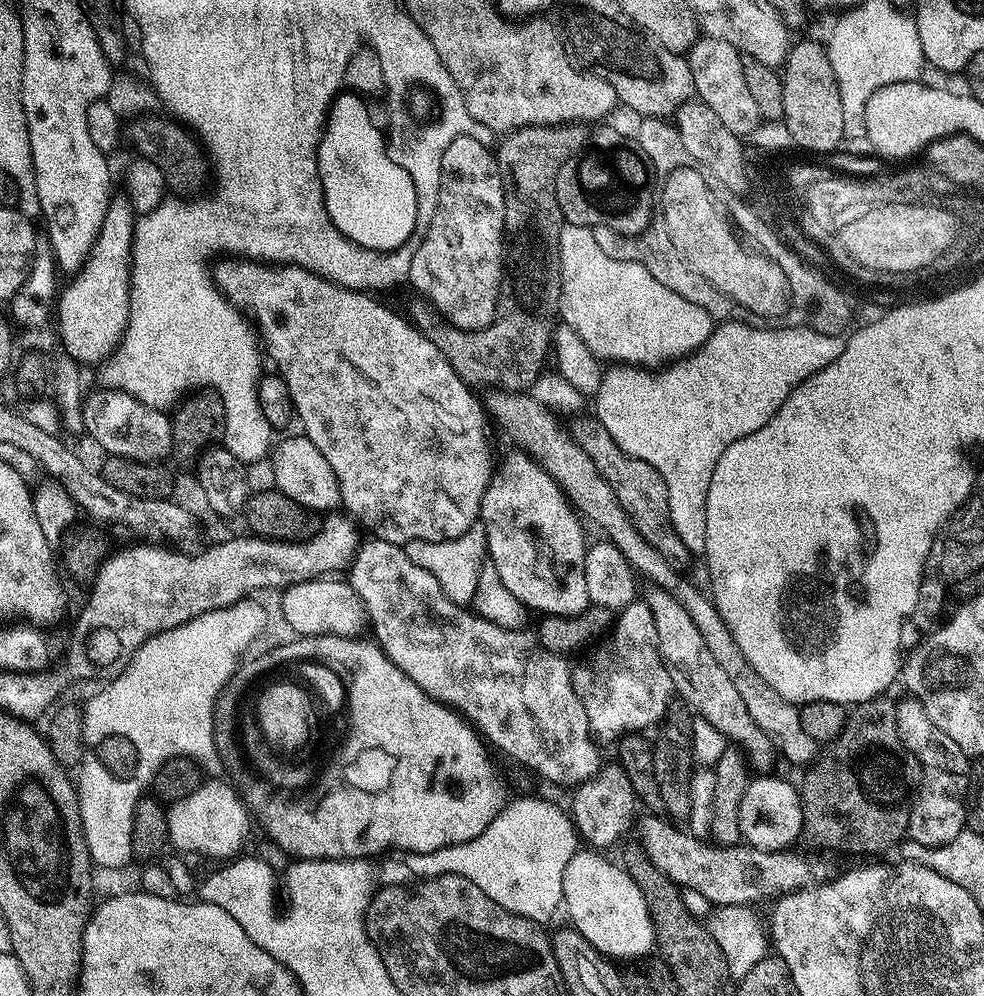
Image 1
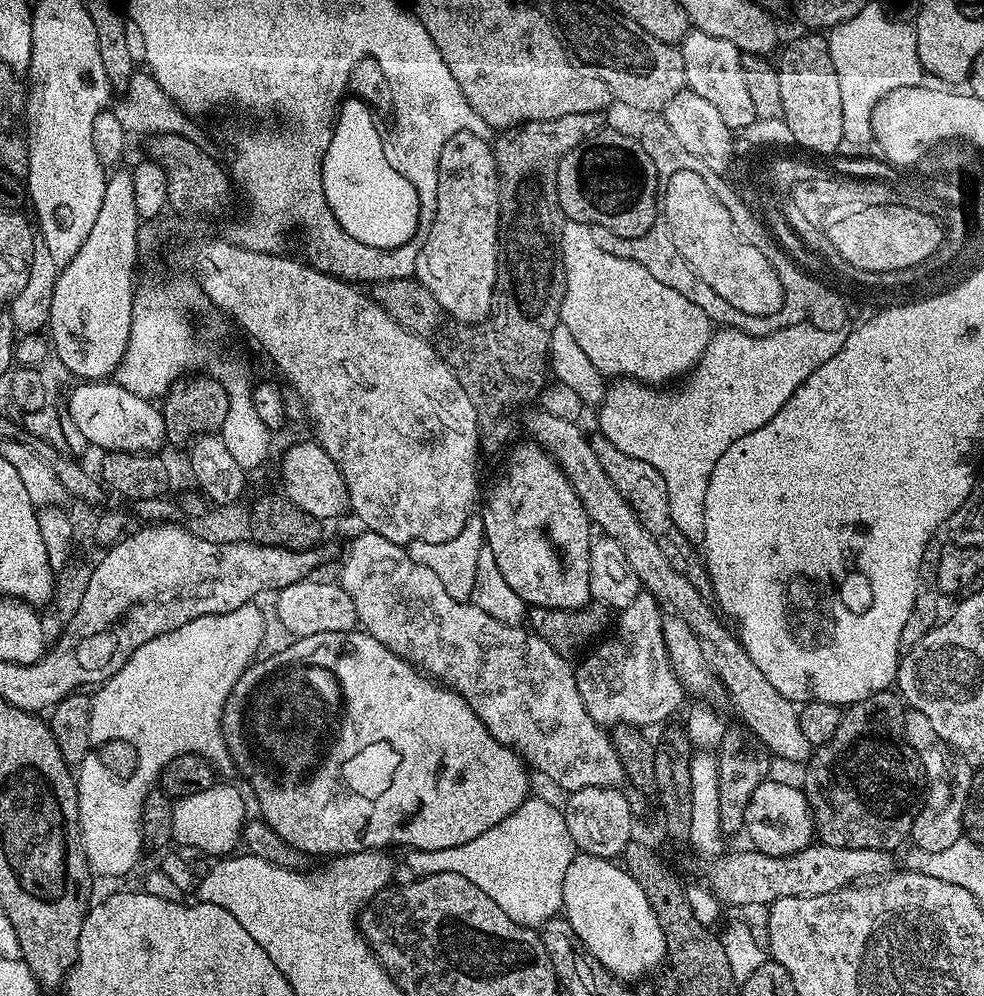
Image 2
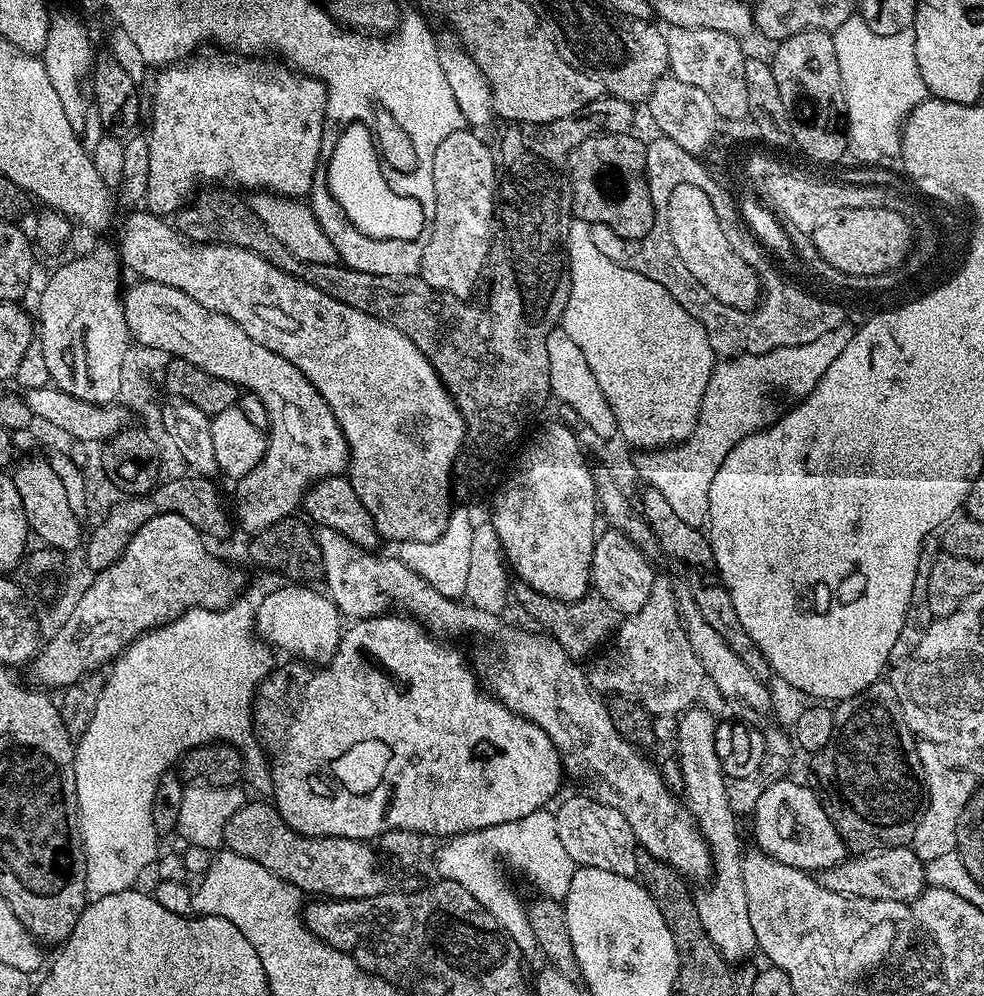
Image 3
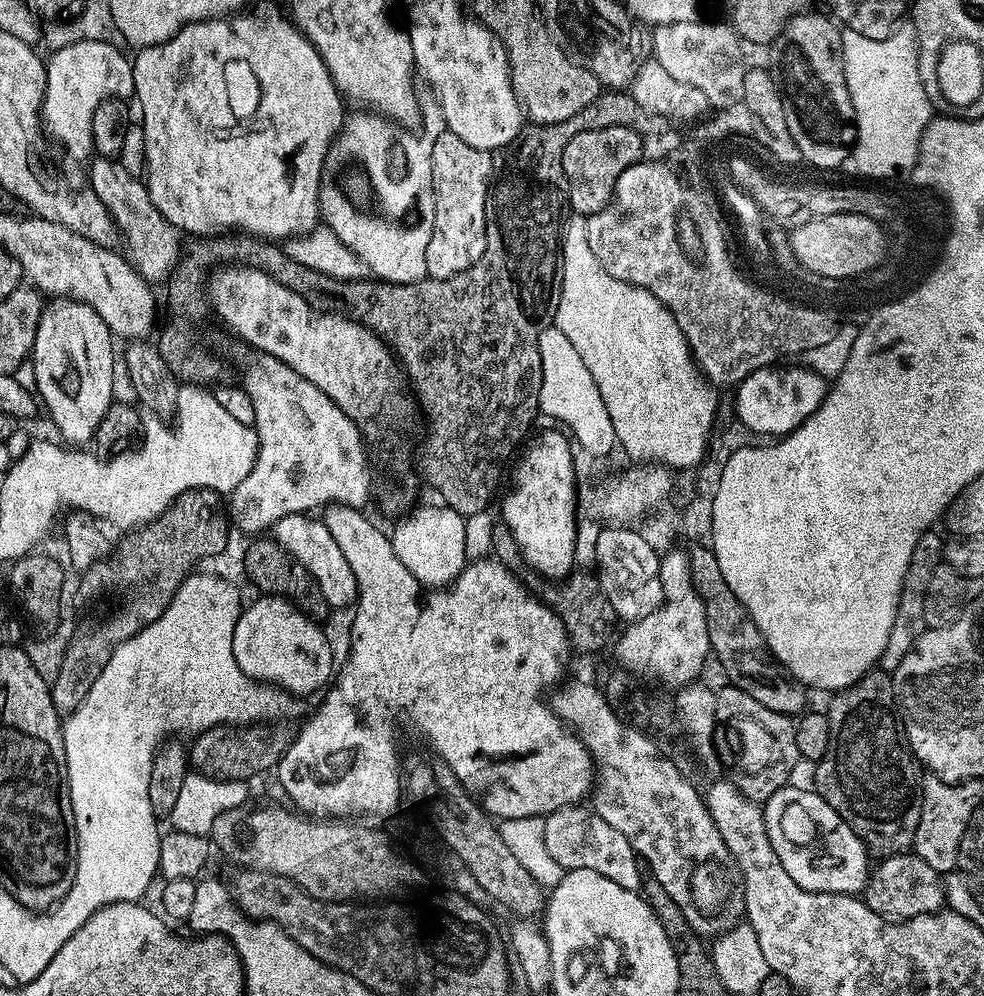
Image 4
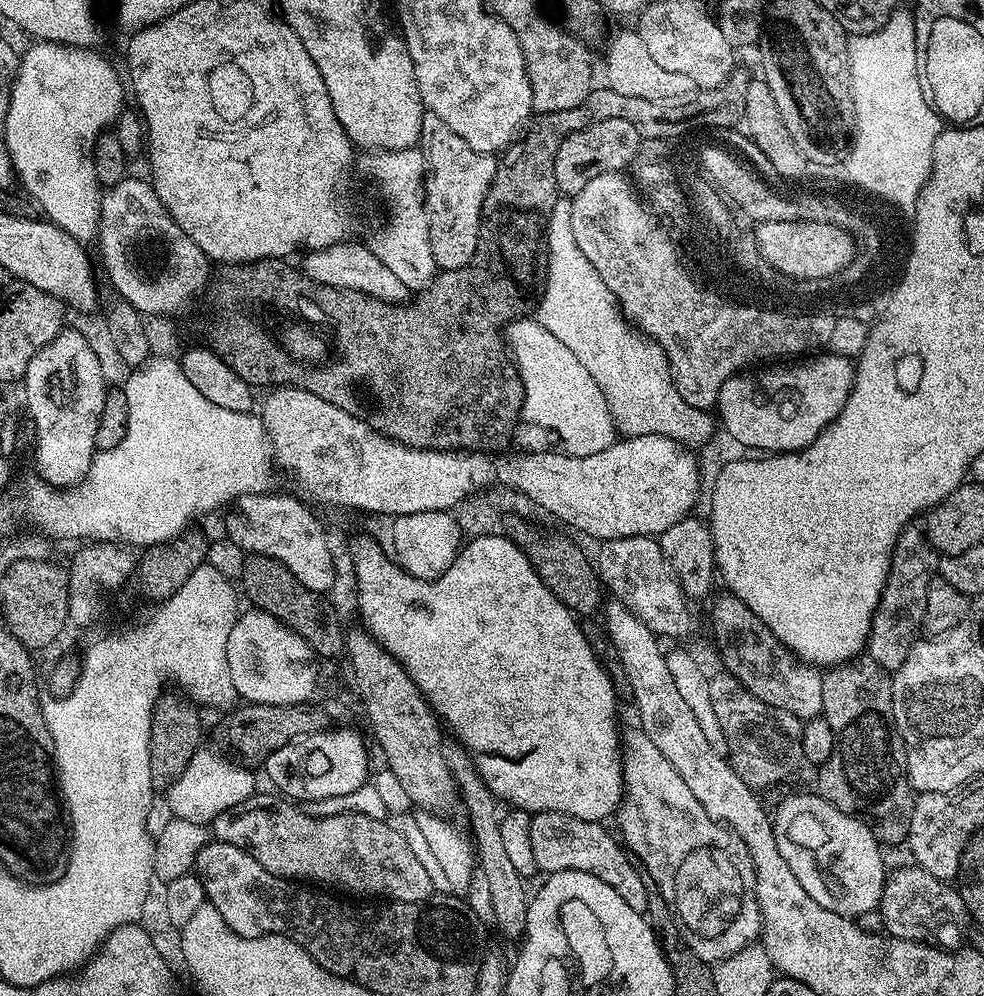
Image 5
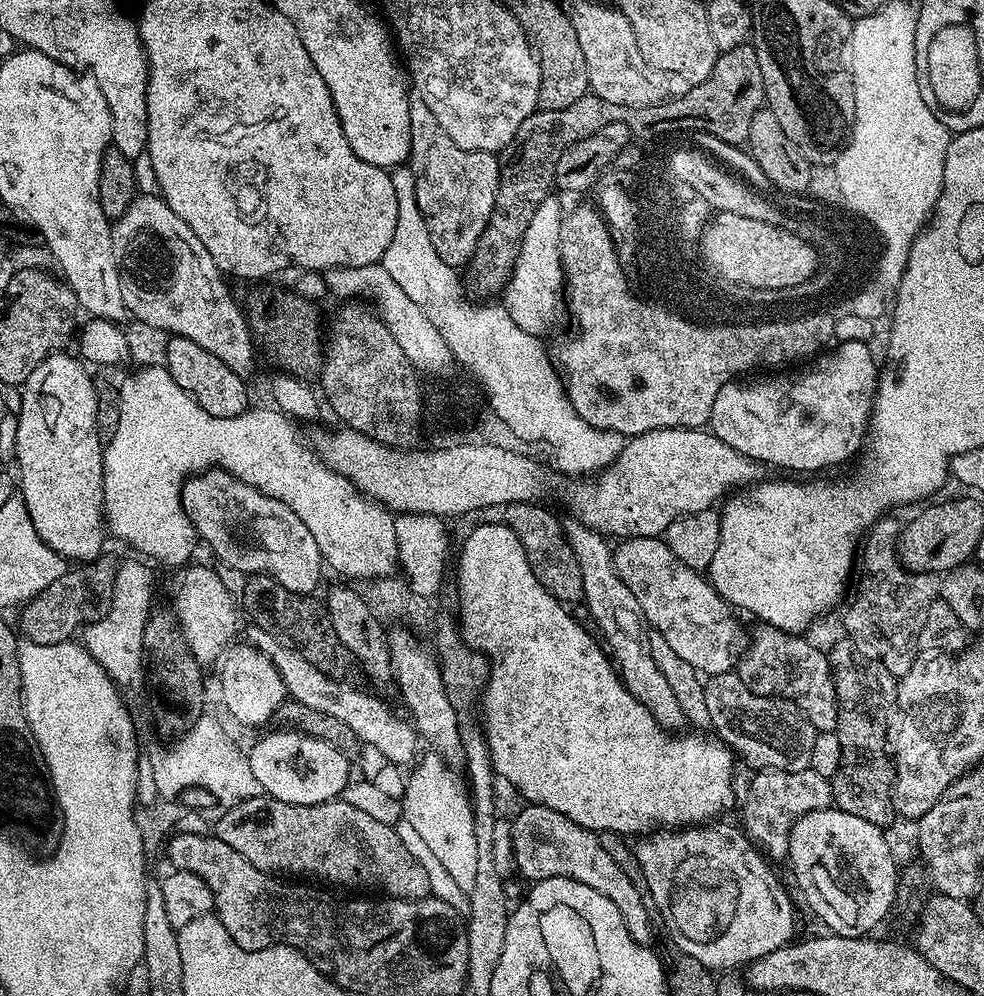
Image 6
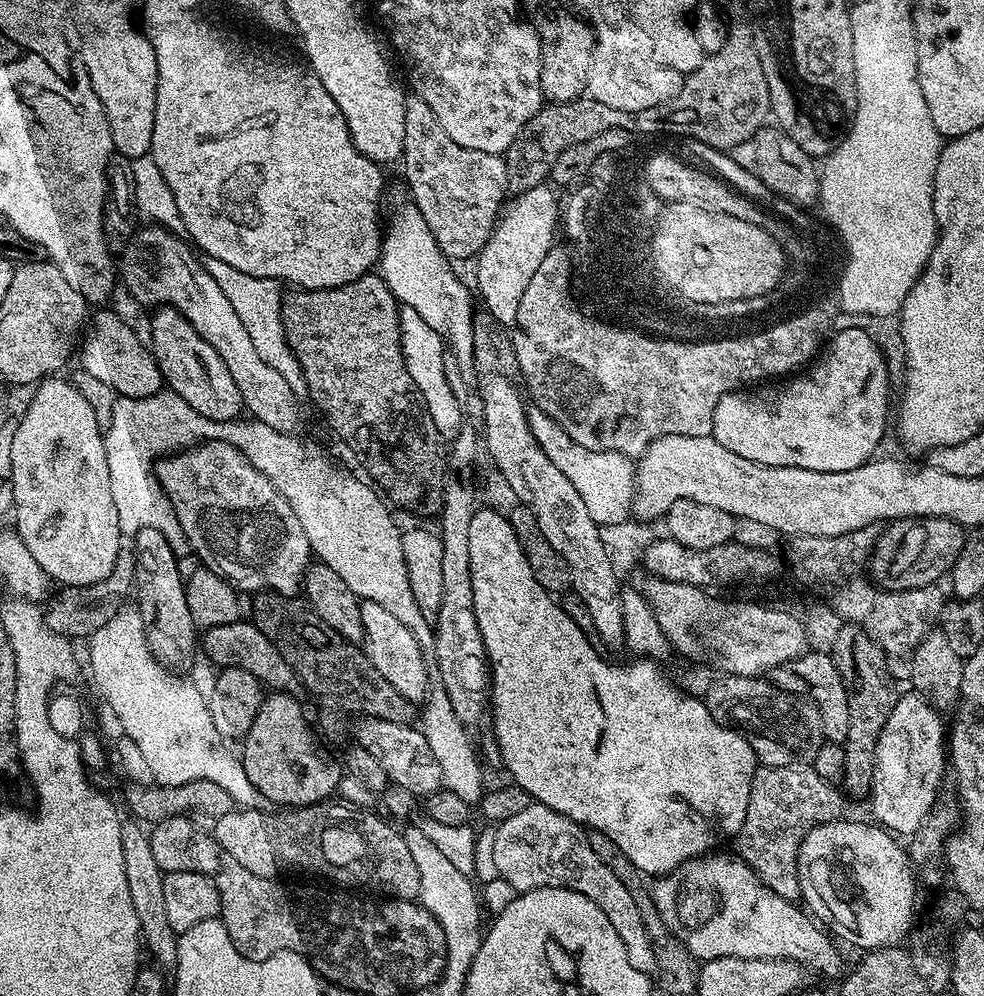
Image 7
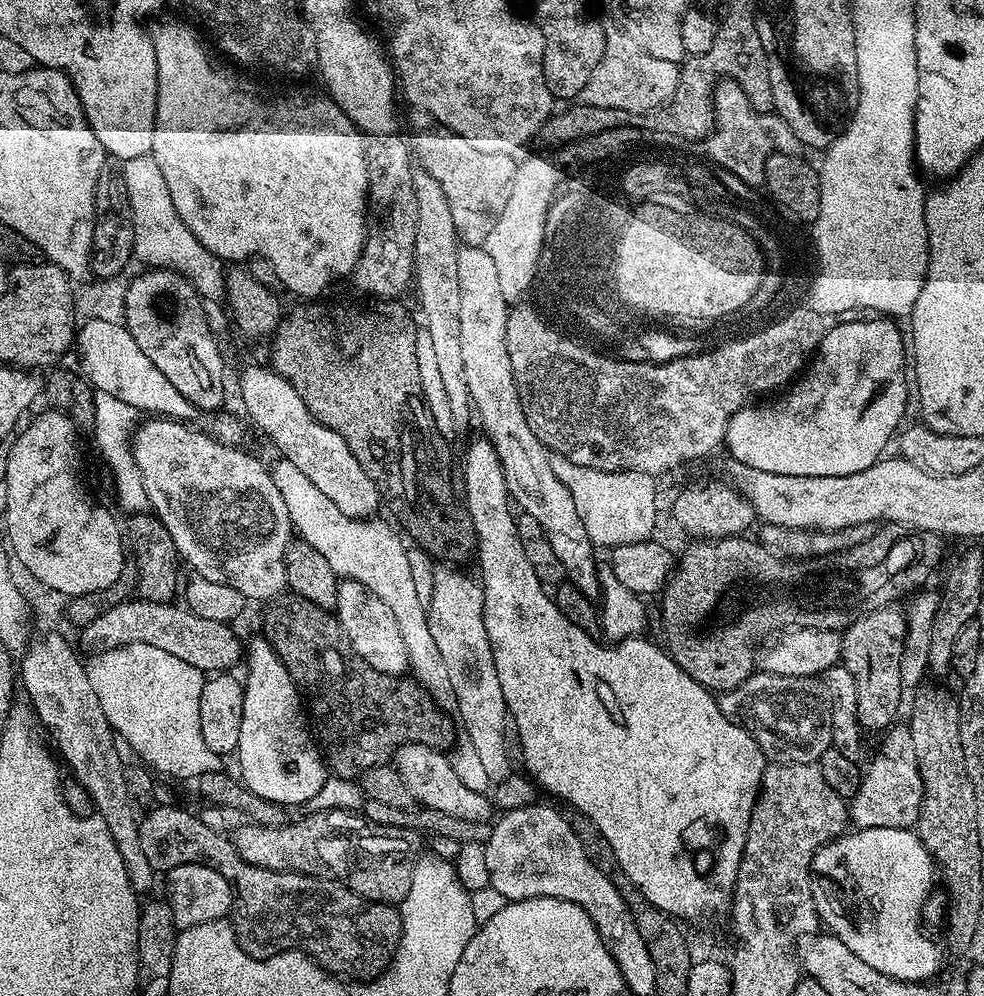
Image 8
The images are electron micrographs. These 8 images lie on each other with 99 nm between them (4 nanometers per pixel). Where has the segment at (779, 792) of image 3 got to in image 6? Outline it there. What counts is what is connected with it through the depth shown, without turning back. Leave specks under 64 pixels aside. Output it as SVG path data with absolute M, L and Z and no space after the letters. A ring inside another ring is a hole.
M829 806L814 810L805 816L799 816L790 830L790 846L786 857L792 863L792 872L796 875L796 884L808 903L808 908L825 924L829 933L838 936L867 937L893 911L896 902L896 882L898 867L892 857L892 848L884 837L885 829L878 824L866 822L866 818L857 818L846 814L842 809Z

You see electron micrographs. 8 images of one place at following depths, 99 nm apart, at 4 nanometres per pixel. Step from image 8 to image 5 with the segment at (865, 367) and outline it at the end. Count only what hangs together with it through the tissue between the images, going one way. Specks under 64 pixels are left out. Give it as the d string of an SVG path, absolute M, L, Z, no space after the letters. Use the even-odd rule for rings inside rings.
M834 351L820 355L824 354L789 363L789 368L764 366L760 373L744 370L731 376L721 386L715 403L722 428L742 447L757 448L760 454L801 452L810 446L826 425L836 421L856 381L856 366L849 357Z

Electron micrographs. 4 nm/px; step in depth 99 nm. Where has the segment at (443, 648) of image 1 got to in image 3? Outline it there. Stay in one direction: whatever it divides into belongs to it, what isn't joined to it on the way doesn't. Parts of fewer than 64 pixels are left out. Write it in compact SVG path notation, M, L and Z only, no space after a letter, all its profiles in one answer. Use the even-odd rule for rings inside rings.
M320 528L315 537L316 545L320 547L322 581L324 580L325 584L323 587L327 595L332 597L341 617L348 619L349 616L349 621L355 622L371 616L383 616L395 609L397 613L411 616L440 638L452 638L448 636L456 636L459 632L472 636L477 632L484 639L473 650L472 656L470 652L470 660L477 677L483 678L486 681L487 691L501 700L514 714L534 722L548 735L560 755L563 775L573 776L578 783L585 784L588 787L585 788L587 795L593 800L606 806L614 806L614 810L618 810L618 814L622 814L622 818L630 822L630 830L634 830L637 845L669 864L685 880L704 882L711 877L712 855L700 827L692 819L692 813L687 807L682 806L677 793L665 786L659 767L656 764L652 765L644 757L647 755L641 754L634 745L626 742L626 738L622 738L622 734L618 734L618 730L614 730L614 722L608 713L607 703L589 686L585 669L568 656L566 650L562 650L562 646L558 646L556 640L536 630L523 632L520 628L507 628L497 613L478 610L467 602L438 594L438 590L434 590L434 586L430 586L426 578L414 574L414 570L406 567L395 555L375 556L377 554L375 551L359 548L354 542L350 542L350 538L339 536L329 528Z

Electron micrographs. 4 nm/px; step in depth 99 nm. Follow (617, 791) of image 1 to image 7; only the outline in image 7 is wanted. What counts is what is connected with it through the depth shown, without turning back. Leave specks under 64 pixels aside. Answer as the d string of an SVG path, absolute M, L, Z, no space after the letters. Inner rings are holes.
M533 802L526 806L526 810L518 810L518 814L510 814L510 818L499 821L495 828L490 862L498 866L501 880L510 882L517 893L535 888L565 888L590 898L610 918L614 930L618 930L630 966L634 966L634 970L655 973L654 946L650 934L646 934L638 902L634 902L630 890L622 886L618 874L614 874L614 870L594 854L588 832L581 825L558 814L558 810L550 810L550 806Z

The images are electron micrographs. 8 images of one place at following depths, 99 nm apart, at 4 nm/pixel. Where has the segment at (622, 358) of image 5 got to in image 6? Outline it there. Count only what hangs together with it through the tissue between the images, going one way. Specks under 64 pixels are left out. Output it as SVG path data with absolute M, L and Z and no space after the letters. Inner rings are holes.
M552 194L542 201L538 210L534 210L534 218L530 218L530 226L526 226L526 234L520 243L512 277L502 293L502 304L508 309L510 318L514 318L522 330L533 334L540 334L543 328L555 322L560 312L560 295L563 297L566 292L564 262L560 258L560 224L565 215L565 209L560 209Z

